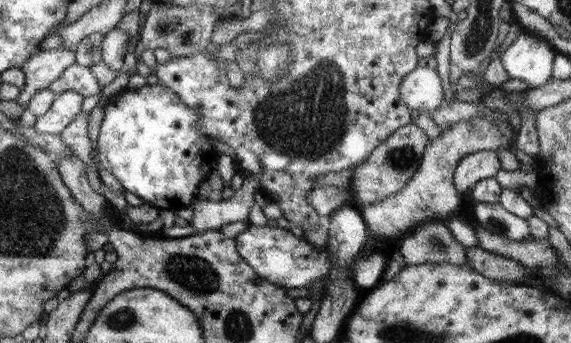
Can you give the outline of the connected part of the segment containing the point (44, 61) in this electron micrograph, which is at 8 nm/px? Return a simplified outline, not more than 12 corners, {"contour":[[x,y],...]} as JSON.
{"contour":[[62,46],[35,53],[21,68],[26,84],[17,101],[35,93],[74,63]]}

